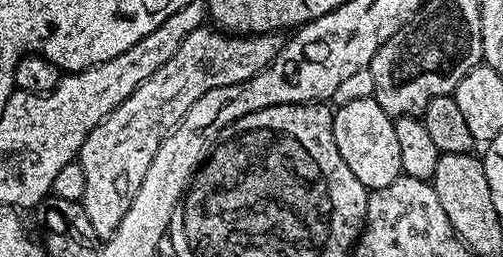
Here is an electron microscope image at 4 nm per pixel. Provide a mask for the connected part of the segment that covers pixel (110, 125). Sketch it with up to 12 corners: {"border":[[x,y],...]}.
{"border":[[192,31],[76,161],[95,238],[128,215],[192,103],[244,83],[278,33]]}

